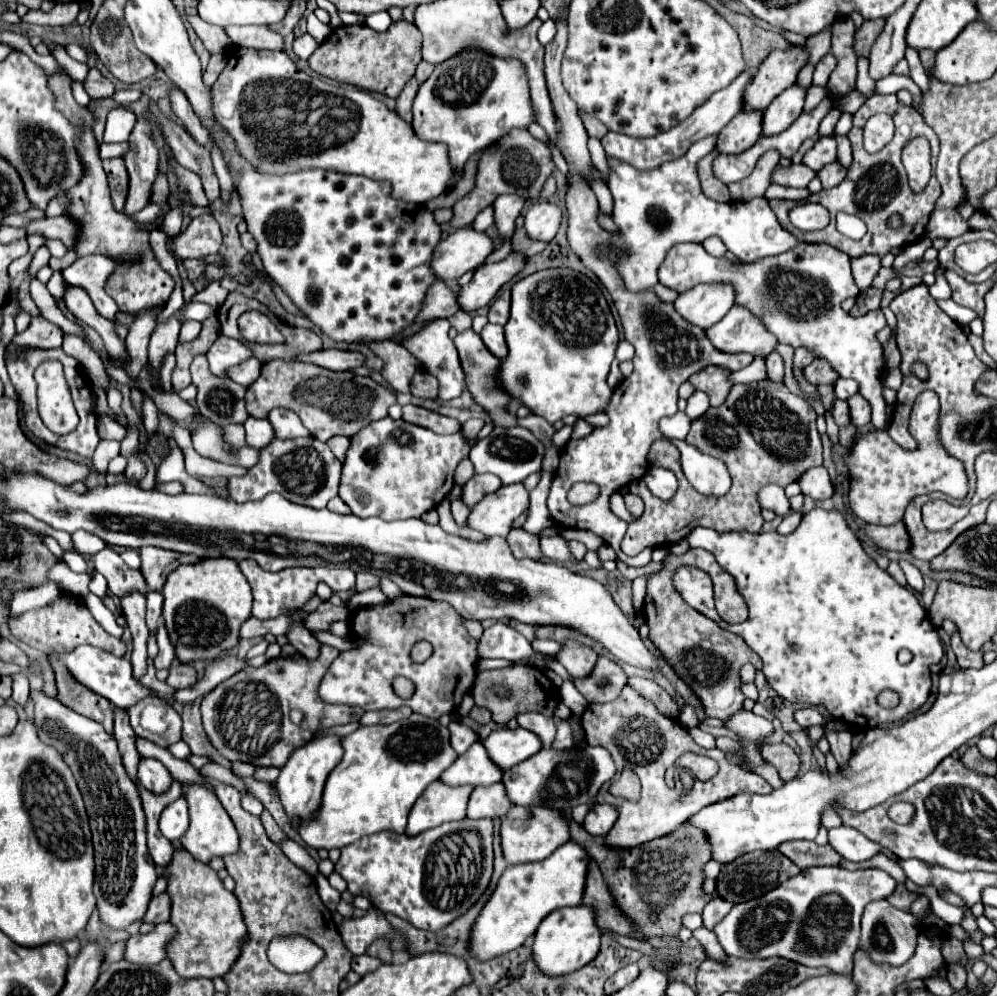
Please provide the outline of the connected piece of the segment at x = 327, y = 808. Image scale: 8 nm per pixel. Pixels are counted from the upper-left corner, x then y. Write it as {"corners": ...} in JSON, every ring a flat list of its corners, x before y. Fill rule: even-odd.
{"corners":[[412,714,410,718,398,720,388,726,360,726,356,732,346,736,342,740,344,744,344,758,342,762,330,772,320,808,316,812,316,818,302,820,298,826,298,832,302,840,320,850,320,848,344,848,364,836,394,830,396,834,402,834,406,828,406,818,416,802,416,798,426,790,426,786,440,778,440,774,458,758,458,754,452,750,448,740,448,728,444,728,438,720,426,718,422,714]]}

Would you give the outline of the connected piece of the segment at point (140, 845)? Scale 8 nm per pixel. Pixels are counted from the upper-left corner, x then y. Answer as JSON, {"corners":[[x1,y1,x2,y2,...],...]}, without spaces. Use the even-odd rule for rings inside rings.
{"corners":[[30,690,30,698,34,702,38,736,60,750,84,796,96,852,94,896,98,900,96,910,100,914,100,922,114,930,126,930,130,924,140,922,146,914,152,888,158,880,156,864,146,846,144,812,138,790,134,782,130,782,126,770,122,770,114,736,98,722,80,716,68,706,62,706,58,698,50,698,40,690]]}

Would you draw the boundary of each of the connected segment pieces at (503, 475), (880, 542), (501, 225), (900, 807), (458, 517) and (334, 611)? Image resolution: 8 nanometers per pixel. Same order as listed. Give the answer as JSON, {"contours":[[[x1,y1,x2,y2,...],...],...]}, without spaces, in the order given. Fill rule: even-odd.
{"contours":[[[494,426,494,430,478,440,472,450,470,450,470,460,476,468,476,474,496,474,502,484,516,484,522,482,526,476,540,472,540,464,542,464,542,456,544,456,544,446,538,438,534,438,534,434,530,434,530,430,514,426,514,428,502,428,502,426]],[[898,522,894,526,864,524,862,530,882,550,894,550,894,552,908,552,910,550,910,540,906,534,906,526,902,526,902,522]],[[506,194,506,196,498,196,492,208,494,208,494,224,498,228,500,240,508,242,516,232,516,218,524,208,524,200,518,196]],[[896,802,896,804,890,806,888,814,890,814,890,818,892,818,894,822,906,824,906,822,910,822,910,818,912,818,912,814,914,814,914,806,910,806,910,804,906,804,906,802]],[[454,500,452,502,452,516,454,516,458,526,462,526,466,522,468,514,470,514,470,508,468,508,468,504,464,500]],[[322,602,306,620,304,626,308,630,326,630,326,626,334,620,344,620,348,616,346,606,334,606,330,602]]]}

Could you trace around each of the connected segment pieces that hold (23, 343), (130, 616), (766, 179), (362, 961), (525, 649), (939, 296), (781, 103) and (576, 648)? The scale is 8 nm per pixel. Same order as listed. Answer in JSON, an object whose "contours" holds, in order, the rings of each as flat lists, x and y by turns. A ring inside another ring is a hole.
{"contours":[[[42,316,32,318,30,326,22,334,16,334,12,338,12,342,6,346,4,358,8,360,8,358,18,356,20,352,32,350,32,348,40,348,40,350,60,348,62,336,64,336,64,332,58,326,54,326,48,320,44,320]],[[128,592,120,600,124,618,128,622,128,628,132,632,132,642,134,642,134,652,132,652,132,670,134,676,140,678,146,674,146,640,148,640,148,626,146,626,146,596,142,592]],[[776,150,766,152,758,160,758,166,754,168,754,172,748,178,744,178,738,184,728,186,730,194,732,194,732,200,734,202,748,202,752,198,762,196,766,192,766,188,770,186,770,176,772,176,774,168,778,166,778,160,780,160,780,154]],[[364,954,364,956,354,956,352,970,358,972,360,976,364,976,364,974,368,974,368,972,374,972,380,964,382,964,382,960,372,958,372,956,368,956,368,954]],[[496,622,484,630,482,638,478,640,480,658,506,658,506,660,532,660,534,666,542,670,550,670,550,664,556,660,550,654,536,652,528,640,512,628,508,622]],[[938,266,938,270,936,270,934,274,936,274,936,284,930,286,930,294,932,294,936,300,948,300,948,298,952,298,952,290,950,290,946,278,944,278,942,266]],[[790,86,774,98,774,102,762,114,762,136,778,136,784,132,802,112,806,90,800,86]],[[564,642,564,648,556,654,556,658,574,678,588,678,596,666,598,654,582,644]]]}

